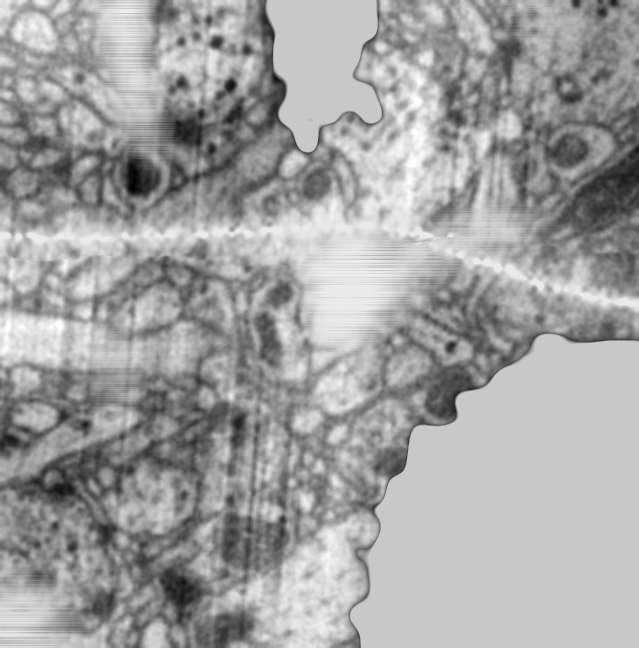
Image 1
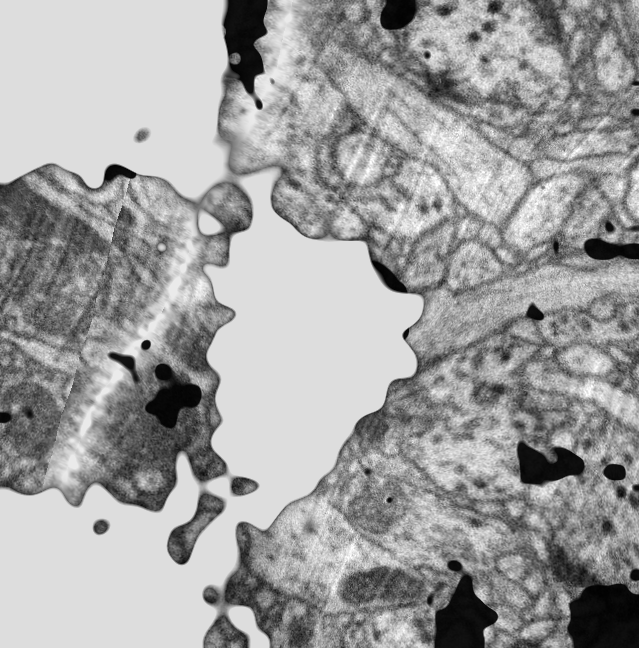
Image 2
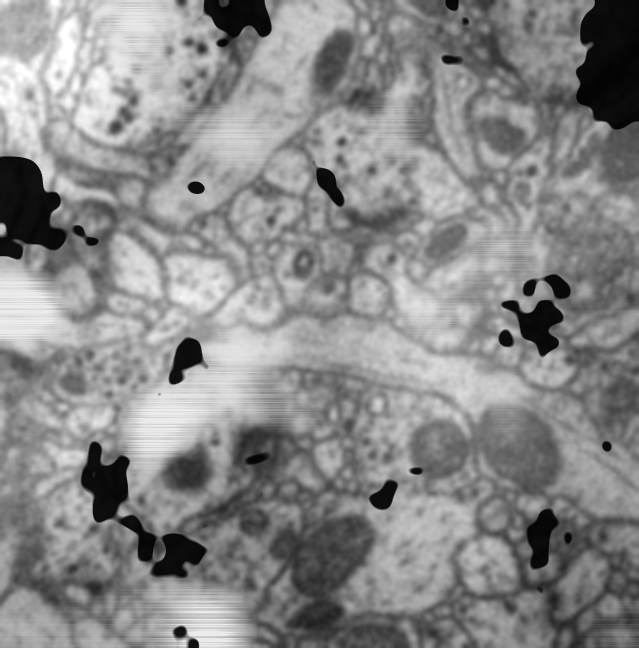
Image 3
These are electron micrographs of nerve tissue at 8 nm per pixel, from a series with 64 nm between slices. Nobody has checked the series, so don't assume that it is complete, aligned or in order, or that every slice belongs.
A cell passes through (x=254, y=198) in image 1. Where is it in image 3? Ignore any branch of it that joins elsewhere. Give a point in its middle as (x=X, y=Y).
(x=251, y=217)

